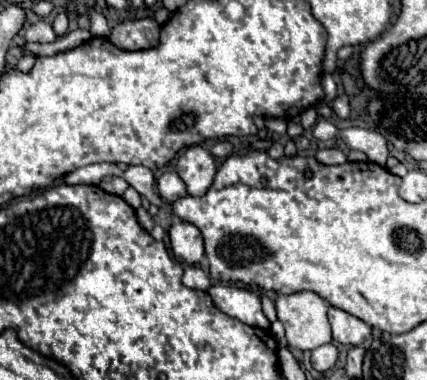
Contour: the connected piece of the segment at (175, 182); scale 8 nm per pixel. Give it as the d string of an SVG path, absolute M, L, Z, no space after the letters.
M166 172L166 174L162 174L162 176L158 178L158 182L156 182L156 188L158 188L160 196L162 196L164 200L168 200L168 202L174 202L176 198L182 198L182 196L188 194L184 180L182 180L176 172Z

